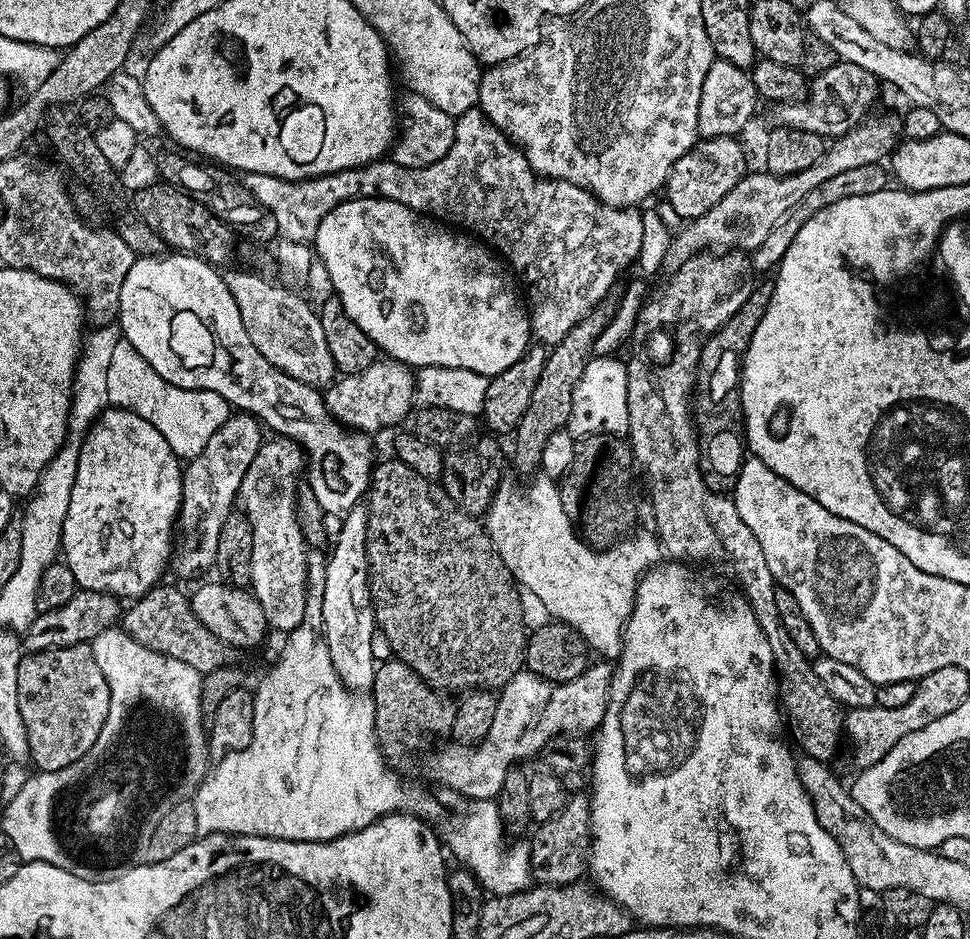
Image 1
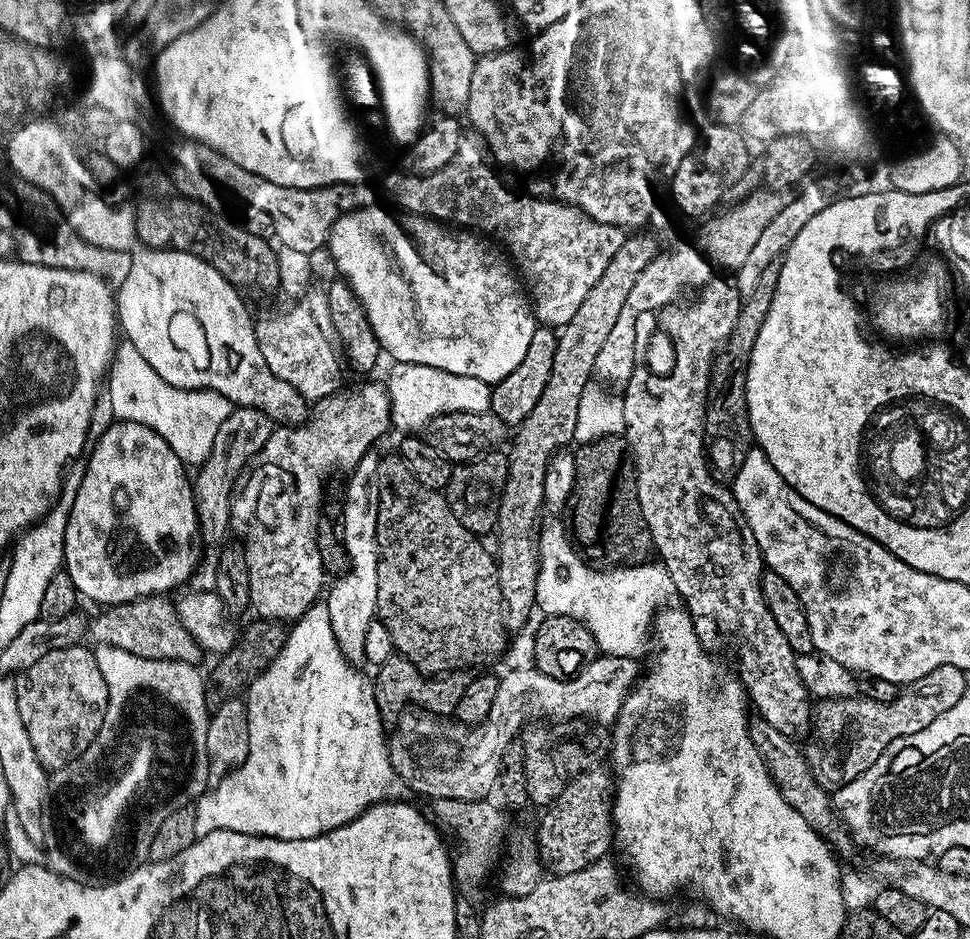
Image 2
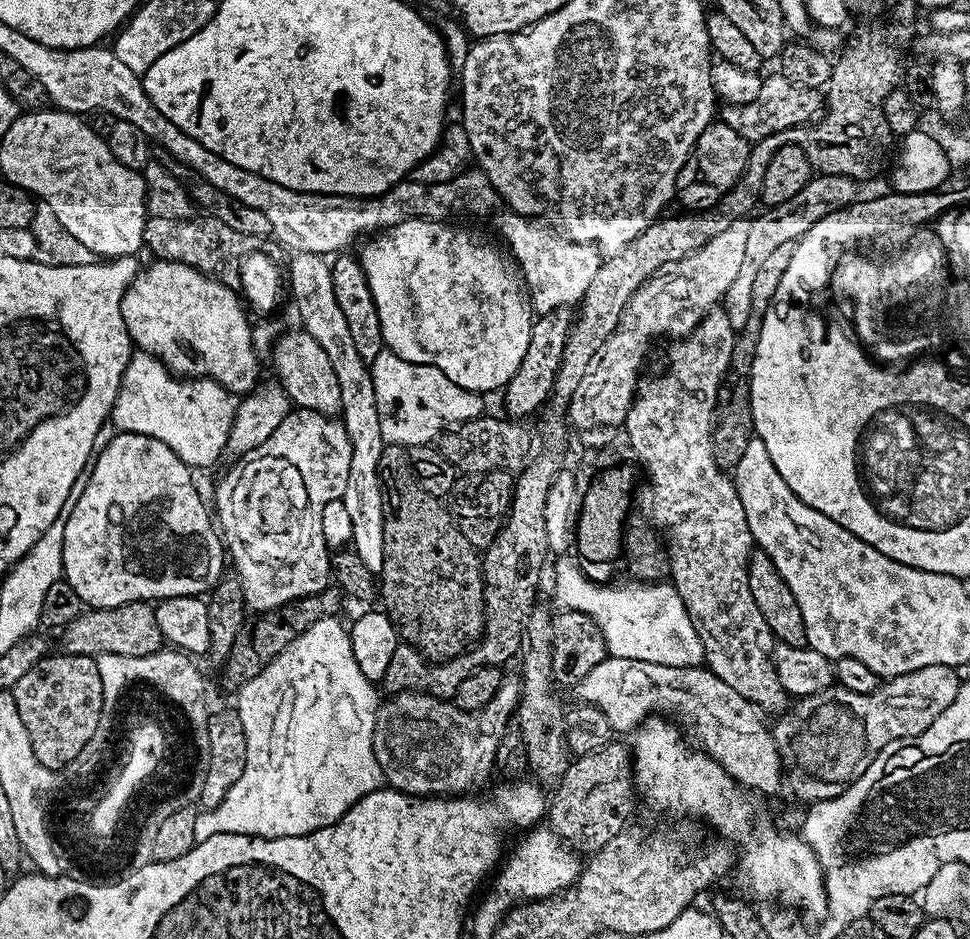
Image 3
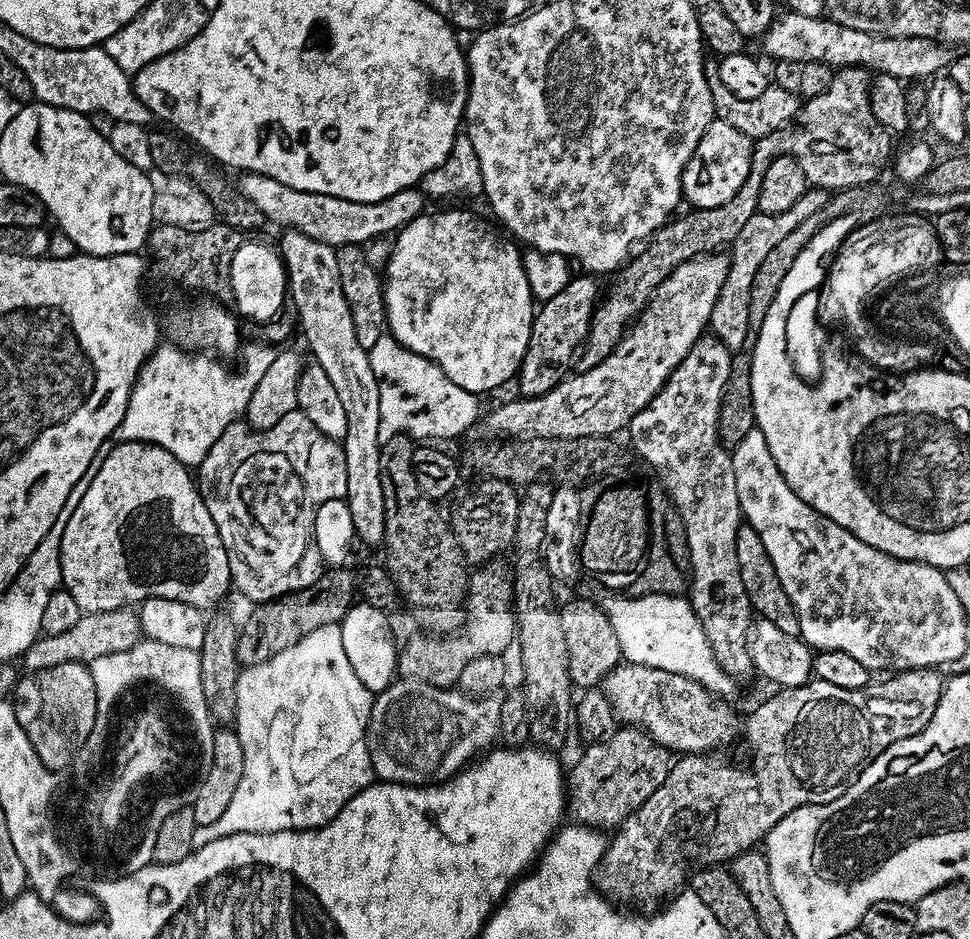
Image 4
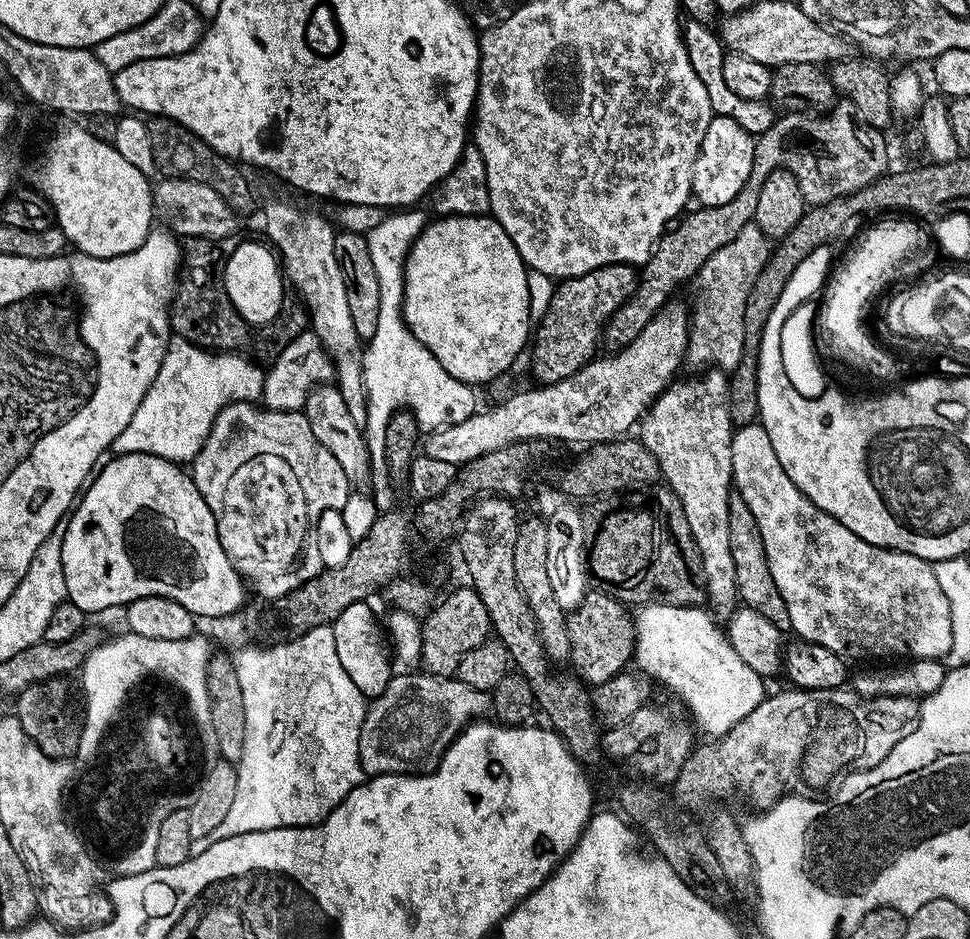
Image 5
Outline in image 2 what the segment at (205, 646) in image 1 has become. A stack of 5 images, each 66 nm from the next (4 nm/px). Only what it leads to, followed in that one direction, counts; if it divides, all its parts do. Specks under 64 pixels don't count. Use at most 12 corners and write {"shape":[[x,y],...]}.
{"shape":[[167,595],[105,607],[91,643],[151,660],[201,663]]}

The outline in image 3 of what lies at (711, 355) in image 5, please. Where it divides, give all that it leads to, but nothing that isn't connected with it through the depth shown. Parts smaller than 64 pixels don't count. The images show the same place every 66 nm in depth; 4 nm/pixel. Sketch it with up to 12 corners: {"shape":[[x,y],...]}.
{"shape":[[813,175],[794,198],[749,223],[738,278],[722,301],[746,326],[754,277],[777,246],[857,203],[849,176]]}

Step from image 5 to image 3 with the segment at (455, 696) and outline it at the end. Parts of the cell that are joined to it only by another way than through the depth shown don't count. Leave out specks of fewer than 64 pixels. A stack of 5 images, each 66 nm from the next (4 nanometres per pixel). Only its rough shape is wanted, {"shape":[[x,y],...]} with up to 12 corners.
{"shape":[[522,684],[477,712],[393,692],[374,758],[407,796],[468,794],[496,768]]}

